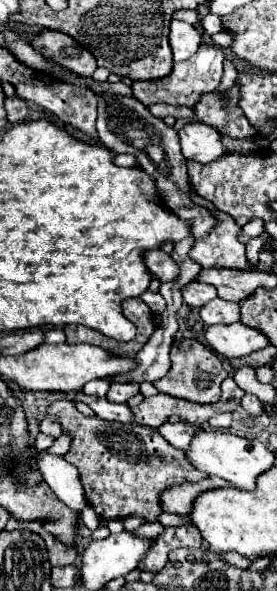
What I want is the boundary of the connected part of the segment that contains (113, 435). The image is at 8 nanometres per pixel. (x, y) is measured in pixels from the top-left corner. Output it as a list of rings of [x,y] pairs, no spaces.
[[[71,400],[53,402],[47,408],[47,416],[61,422],[61,404],[63,434],[71,436],[71,448],[65,454],[65,460],[77,466],[85,498],[101,518],[117,520],[135,514],[155,522],[161,514],[159,496],[165,488],[207,478],[207,474],[189,464],[189,460],[183,456],[183,450],[167,444],[167,440],[163,440],[155,428],[139,424],[115,424],[101,420],[99,416],[89,418],[83,416]]]

